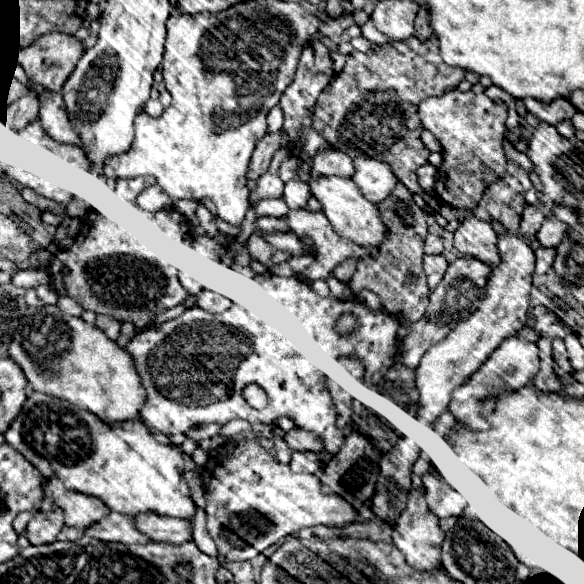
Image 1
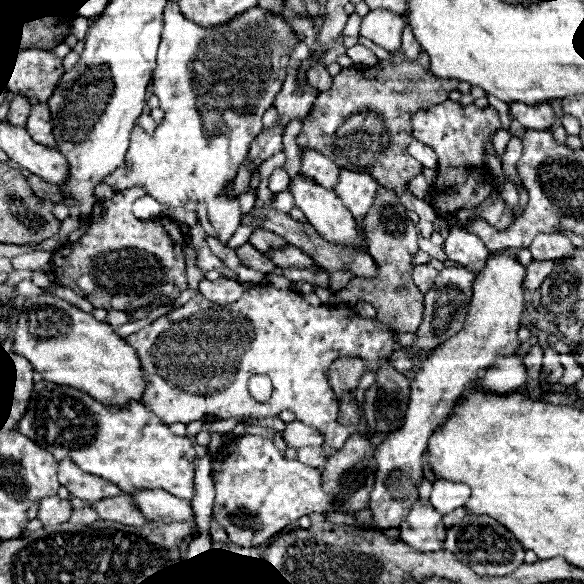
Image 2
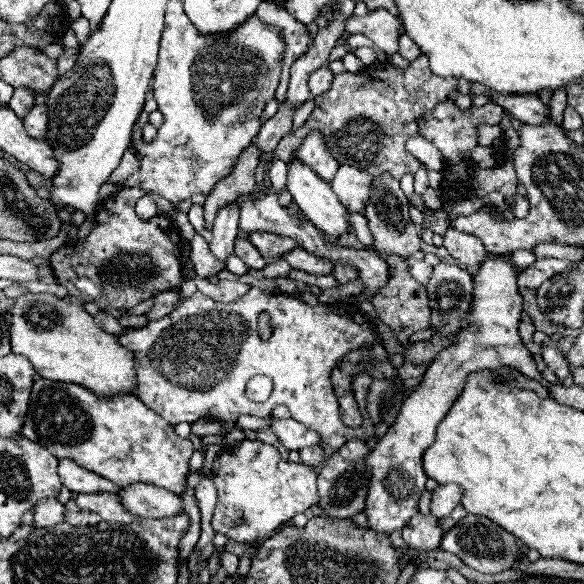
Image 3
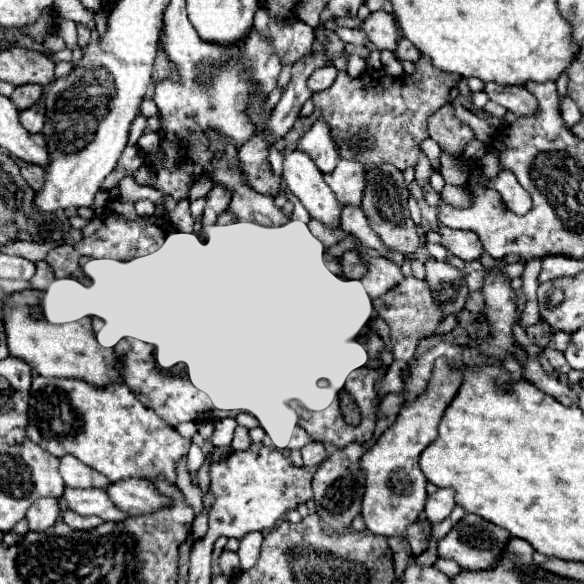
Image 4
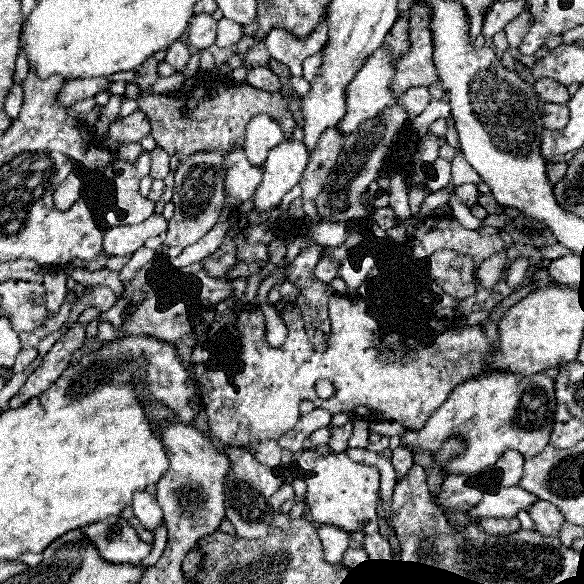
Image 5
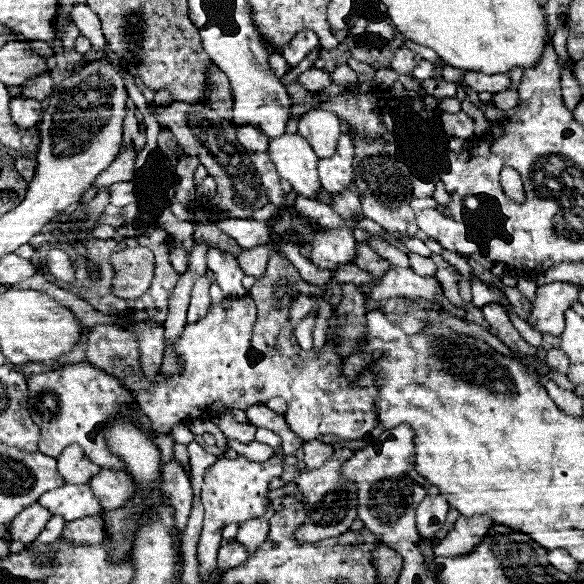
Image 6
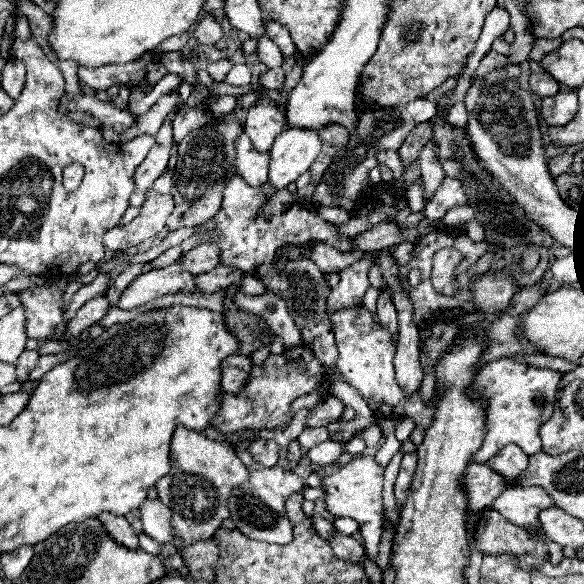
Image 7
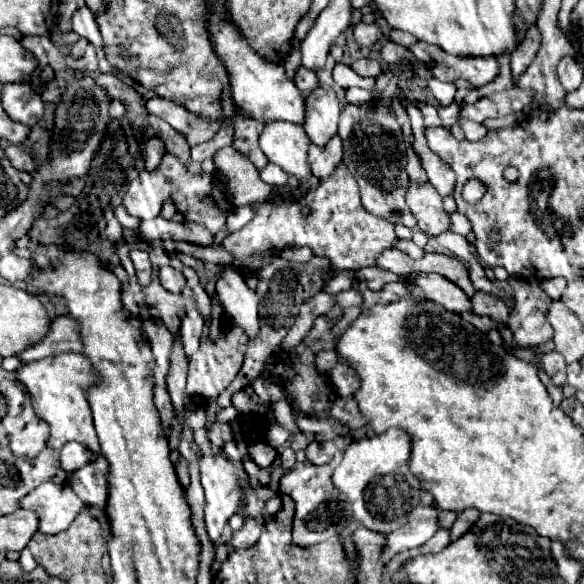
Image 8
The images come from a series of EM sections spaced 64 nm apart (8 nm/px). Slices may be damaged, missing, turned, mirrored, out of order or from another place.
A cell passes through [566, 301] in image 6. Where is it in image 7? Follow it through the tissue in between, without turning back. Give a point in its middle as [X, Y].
[43, 304]

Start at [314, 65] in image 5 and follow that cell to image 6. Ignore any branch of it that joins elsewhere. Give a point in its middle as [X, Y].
[278, 65]

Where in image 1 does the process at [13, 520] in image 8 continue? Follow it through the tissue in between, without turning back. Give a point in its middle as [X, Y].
[44, 528]

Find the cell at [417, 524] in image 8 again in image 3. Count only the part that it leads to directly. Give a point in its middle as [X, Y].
[446, 497]

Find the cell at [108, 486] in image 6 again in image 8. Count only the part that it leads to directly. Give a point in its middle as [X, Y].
[91, 483]

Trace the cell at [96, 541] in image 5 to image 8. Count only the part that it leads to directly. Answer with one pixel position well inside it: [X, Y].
[464, 524]

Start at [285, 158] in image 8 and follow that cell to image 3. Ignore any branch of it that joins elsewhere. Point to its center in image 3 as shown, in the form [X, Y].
[319, 205]

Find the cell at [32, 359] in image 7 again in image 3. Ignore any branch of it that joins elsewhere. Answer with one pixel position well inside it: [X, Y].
[554, 360]

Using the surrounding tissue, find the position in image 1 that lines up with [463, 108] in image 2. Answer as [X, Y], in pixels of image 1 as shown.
[472, 96]

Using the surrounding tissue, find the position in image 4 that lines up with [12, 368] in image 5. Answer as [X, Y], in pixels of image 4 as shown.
[571, 368]

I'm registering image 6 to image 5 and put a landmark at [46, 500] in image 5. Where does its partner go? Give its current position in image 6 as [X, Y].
[537, 500]

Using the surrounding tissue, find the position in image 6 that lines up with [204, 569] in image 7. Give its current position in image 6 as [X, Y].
[379, 569]

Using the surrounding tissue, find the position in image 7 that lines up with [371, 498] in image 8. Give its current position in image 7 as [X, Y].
[212, 498]

